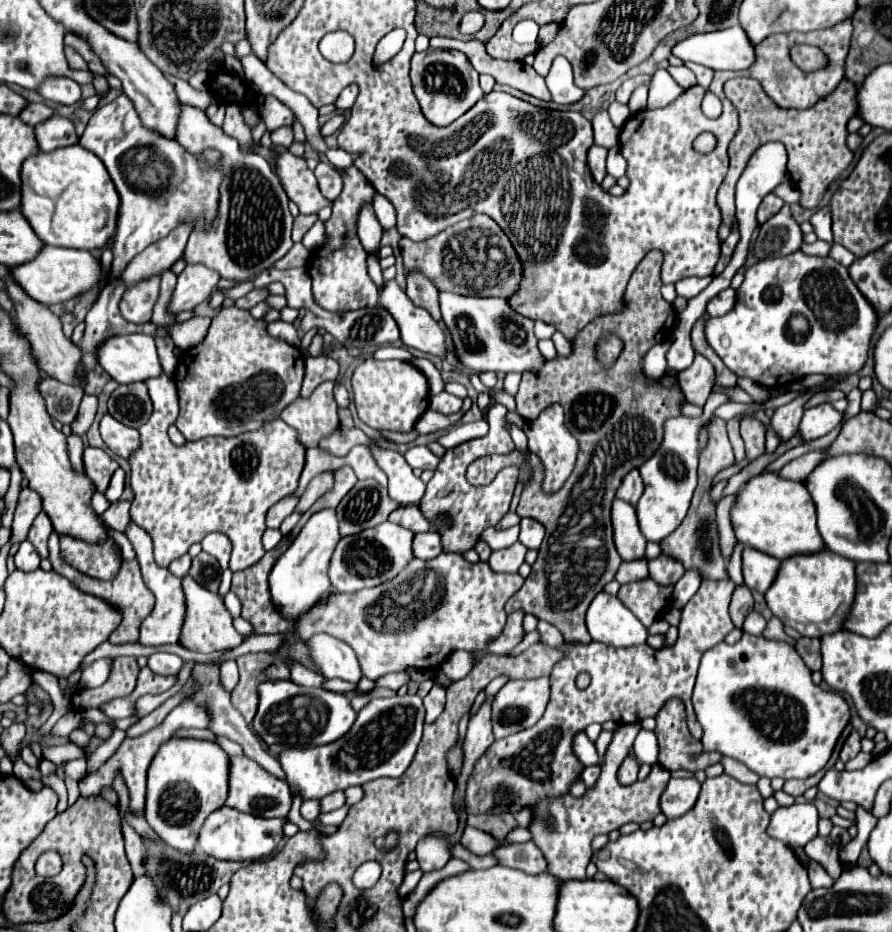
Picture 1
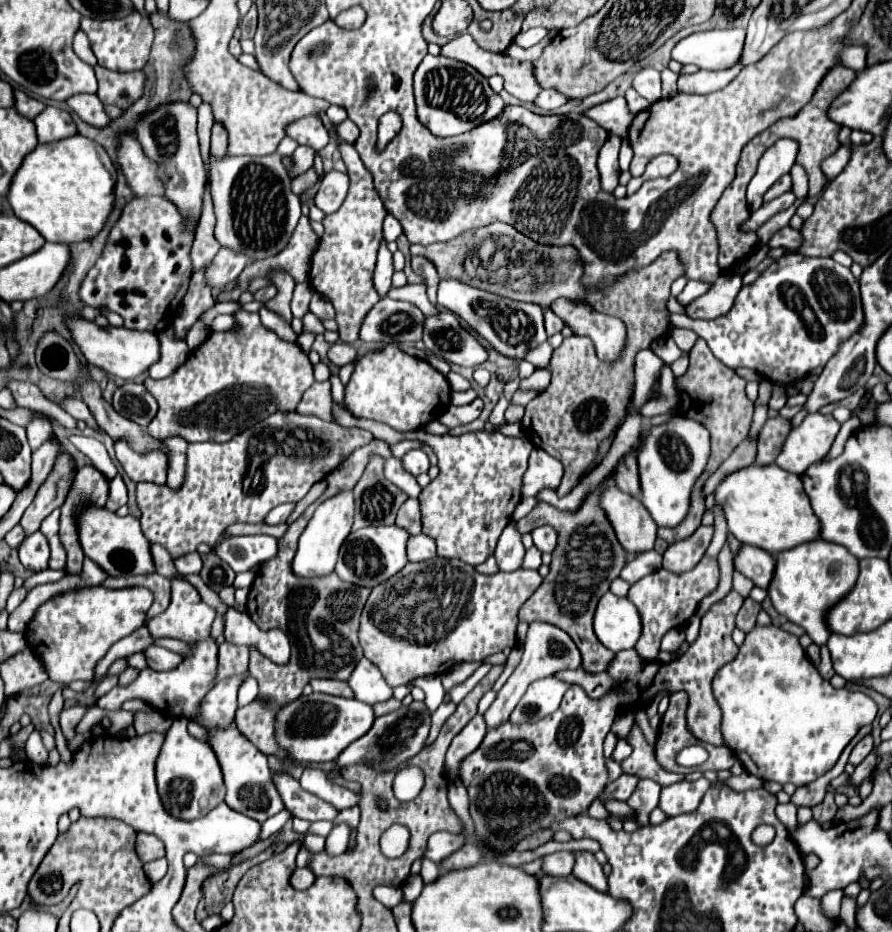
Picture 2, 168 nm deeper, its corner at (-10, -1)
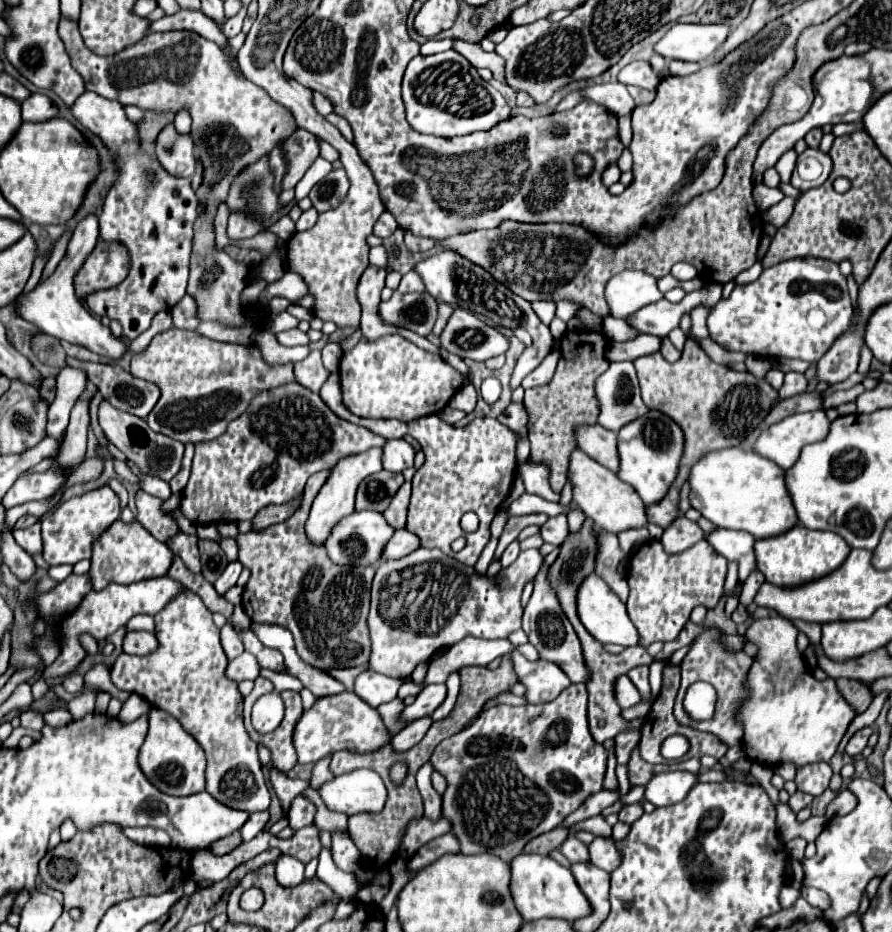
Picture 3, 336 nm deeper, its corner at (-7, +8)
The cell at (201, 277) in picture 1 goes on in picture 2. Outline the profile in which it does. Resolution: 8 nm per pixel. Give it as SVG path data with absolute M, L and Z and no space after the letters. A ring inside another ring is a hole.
M221 248L207 270L209 286L225 286L229 282L235 282L247 262L249 260L247 256L243 256L243 252L231 252L231 248Z

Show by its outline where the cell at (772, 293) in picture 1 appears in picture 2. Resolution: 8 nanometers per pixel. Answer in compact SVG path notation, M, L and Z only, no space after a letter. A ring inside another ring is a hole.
M789 254L775 260L753 284L743 286L727 314L715 320L693 320L685 314L671 314L671 322L677 328L689 328L697 332L725 366L733 370L745 366L759 372L769 382L787 386L829 362L839 344L861 328L863 306L859 284L849 268L837 264L831 258L807 258L801 254Z

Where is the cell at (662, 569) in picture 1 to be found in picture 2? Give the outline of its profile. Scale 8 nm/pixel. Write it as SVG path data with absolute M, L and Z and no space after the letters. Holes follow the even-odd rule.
M699 526L691 538L669 544L669 548L663 554L663 568L675 574L683 574L695 568L697 562L703 558L711 542L711 536L713 536L711 526Z

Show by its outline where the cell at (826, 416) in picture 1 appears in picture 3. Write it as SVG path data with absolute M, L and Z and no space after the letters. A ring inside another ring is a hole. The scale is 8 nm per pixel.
M824 409L796 413L780 423L766 427L758 437L754 451L774 461L782 469L790 469L802 451L810 443L824 441L830 431L830 419Z

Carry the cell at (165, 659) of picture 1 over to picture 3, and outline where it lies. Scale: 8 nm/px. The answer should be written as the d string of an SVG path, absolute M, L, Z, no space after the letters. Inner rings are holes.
M134 631L124 637L124 653L130 655L150 655L158 649L158 639L154 633Z

